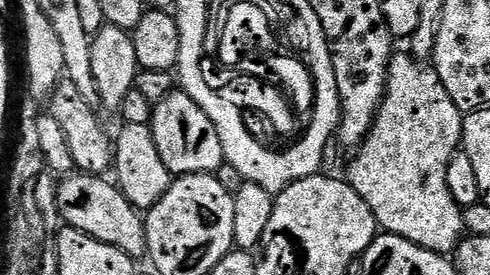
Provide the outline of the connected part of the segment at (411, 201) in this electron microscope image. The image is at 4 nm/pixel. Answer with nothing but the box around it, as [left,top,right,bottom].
[346,52,466,255]

